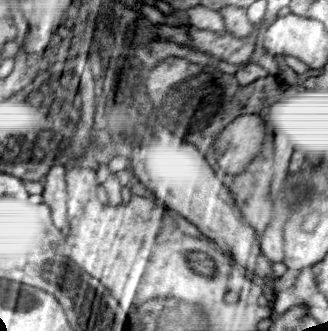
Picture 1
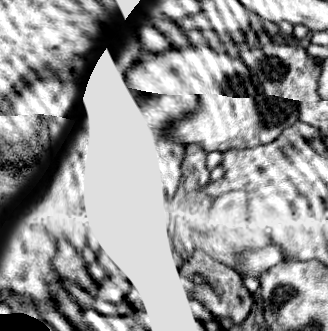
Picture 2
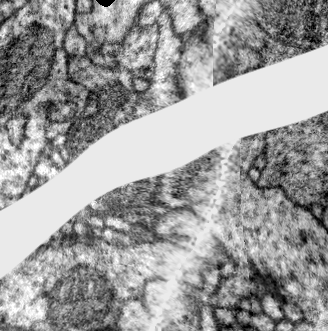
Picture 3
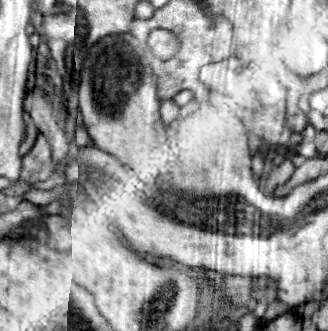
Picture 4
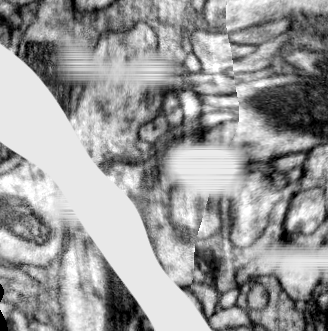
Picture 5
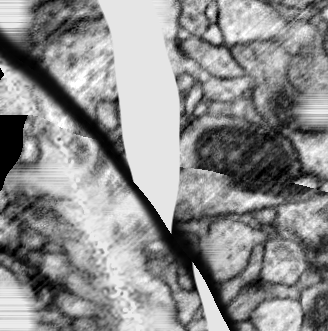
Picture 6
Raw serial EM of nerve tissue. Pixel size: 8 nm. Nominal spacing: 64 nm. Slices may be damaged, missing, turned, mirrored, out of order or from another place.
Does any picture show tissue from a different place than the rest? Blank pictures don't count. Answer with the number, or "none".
3

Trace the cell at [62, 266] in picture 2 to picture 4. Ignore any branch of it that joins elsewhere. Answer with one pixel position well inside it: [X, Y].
[313, 167]

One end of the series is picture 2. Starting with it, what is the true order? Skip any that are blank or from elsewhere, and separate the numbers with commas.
2, 4, 5, 6, 1

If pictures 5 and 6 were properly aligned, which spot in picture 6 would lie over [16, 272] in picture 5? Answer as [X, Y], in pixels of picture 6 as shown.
[56, 197]

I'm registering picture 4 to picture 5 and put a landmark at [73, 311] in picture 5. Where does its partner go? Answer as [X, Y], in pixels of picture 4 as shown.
[247, 264]

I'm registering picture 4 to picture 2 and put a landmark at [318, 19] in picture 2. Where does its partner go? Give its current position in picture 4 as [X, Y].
[16, 11]

